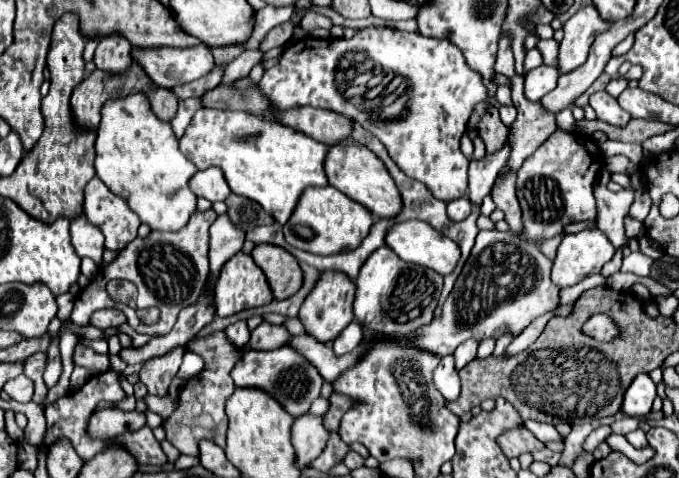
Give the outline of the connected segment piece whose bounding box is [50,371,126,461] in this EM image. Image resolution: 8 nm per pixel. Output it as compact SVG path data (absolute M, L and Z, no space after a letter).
M104 371L104 373L100 373L100 375L92 375L92 377L84 383L82 389L78 389L78 391L74 391L74 393L70 393L70 395L66 395L66 397L62 397L62 399L56 401L56 407L58 407L58 413L60 413L60 415L58 415L58 421L54 423L54 427L50 427L52 437L54 437L54 433L58 433L58 435L68 435L68 439L72 441L76 453L78 453L84 461L86 461L86 459L92 459L92 457L96 455L96 451L102 451L104 447L82 447L82 445L86 443L86 423L88 423L88 417L92 415L92 411L96 409L96 405L98 405L100 401L118 403L118 401L122 401L124 397L126 397L126 393L124 393L122 387L120 387L120 373L116 373L116 371Z

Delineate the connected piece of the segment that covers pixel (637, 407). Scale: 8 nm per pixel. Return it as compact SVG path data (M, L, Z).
M640 373L624 393L624 403L622 403L622 413L636 417L636 415L646 415L652 407L652 401L656 397L656 385L650 379L650 375Z

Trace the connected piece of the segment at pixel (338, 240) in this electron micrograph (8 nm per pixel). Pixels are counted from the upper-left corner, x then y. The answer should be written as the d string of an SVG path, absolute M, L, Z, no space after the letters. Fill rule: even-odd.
M308 187L294 213L292 219L288 219L288 223L284 225L284 237L292 247L298 247L302 251L314 253L314 255L334 255L334 253L346 253L356 249L364 237L370 233L374 219L372 213L366 211L366 207L362 207L360 203L344 197L338 189L334 187ZM298 227L308 227L308 233L302 233L302 229Z

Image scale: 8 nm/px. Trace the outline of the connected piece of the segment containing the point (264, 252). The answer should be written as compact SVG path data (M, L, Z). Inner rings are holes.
M256 245L250 255L264 271L276 299L288 299L302 287L304 273L300 269L300 263L284 247Z

